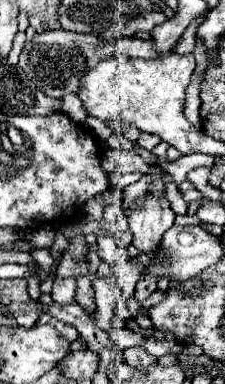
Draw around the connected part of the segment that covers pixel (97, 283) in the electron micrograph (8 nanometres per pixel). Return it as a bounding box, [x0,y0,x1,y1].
[94,262,122,332]

